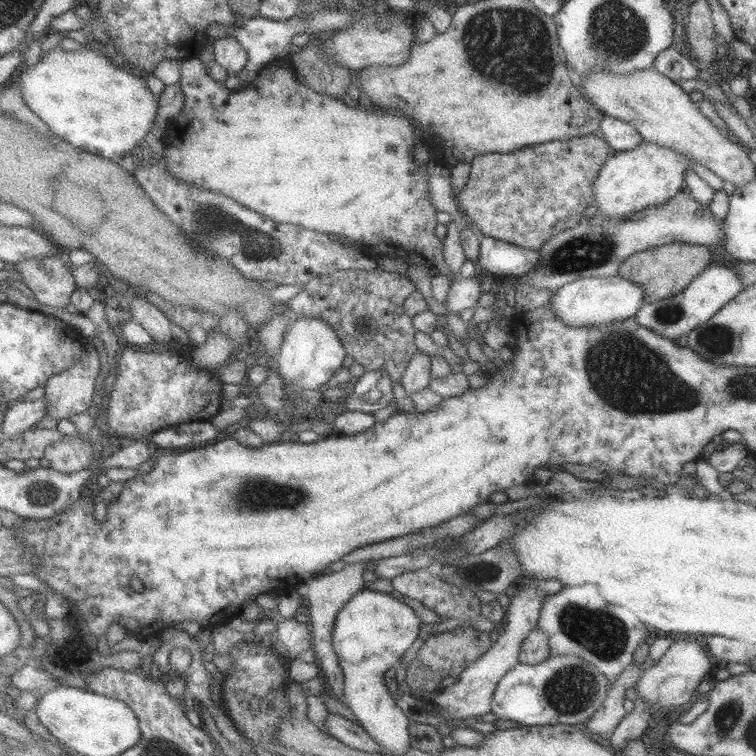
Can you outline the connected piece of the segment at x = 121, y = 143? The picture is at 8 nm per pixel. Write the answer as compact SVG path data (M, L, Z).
M59 44L45 53L35 66L25 64L23 70L13 76L10 84L16 83L22 88L29 108L43 118L61 140L69 140L78 150L81 148L82 151L117 160L143 144L153 122L157 121L159 110L159 97L153 96L140 74L117 62L114 56L88 46L78 50L65 50Z

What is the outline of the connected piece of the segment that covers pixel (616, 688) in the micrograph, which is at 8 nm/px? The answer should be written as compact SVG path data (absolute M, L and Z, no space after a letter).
M631 662L608 688L608 694L601 706L586 720L586 728L591 734L608 738L619 721L626 715L623 709L625 689L633 688L643 670Z

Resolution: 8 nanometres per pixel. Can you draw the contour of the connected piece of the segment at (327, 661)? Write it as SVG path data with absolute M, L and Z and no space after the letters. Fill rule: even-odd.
M366 560L355 561L353 564L345 565L343 569L337 572L327 571L325 574L316 576L309 576L308 578L299 581L297 590L308 599L308 606L310 610L311 618L311 632L314 636L313 651L316 653L316 657L321 661L320 667L324 671L327 684L333 692L333 696L340 702L343 701L343 675L341 667L335 653L333 653L333 647L331 647L331 632L333 632L333 622L337 611L353 596L356 592L365 588L365 582L361 579L361 573L364 571L363 567Z

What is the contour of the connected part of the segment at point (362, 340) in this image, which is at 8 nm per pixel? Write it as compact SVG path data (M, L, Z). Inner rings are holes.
M381 268L369 270L339 270L329 275L313 278L286 304L295 317L320 318L329 324L341 339L346 356L353 359L365 371L384 370L391 386L400 382L411 357L416 352L413 343L414 328L403 315L402 301L415 284L397 274L383 272ZM315 300L319 306L327 306L327 312L315 312Z

